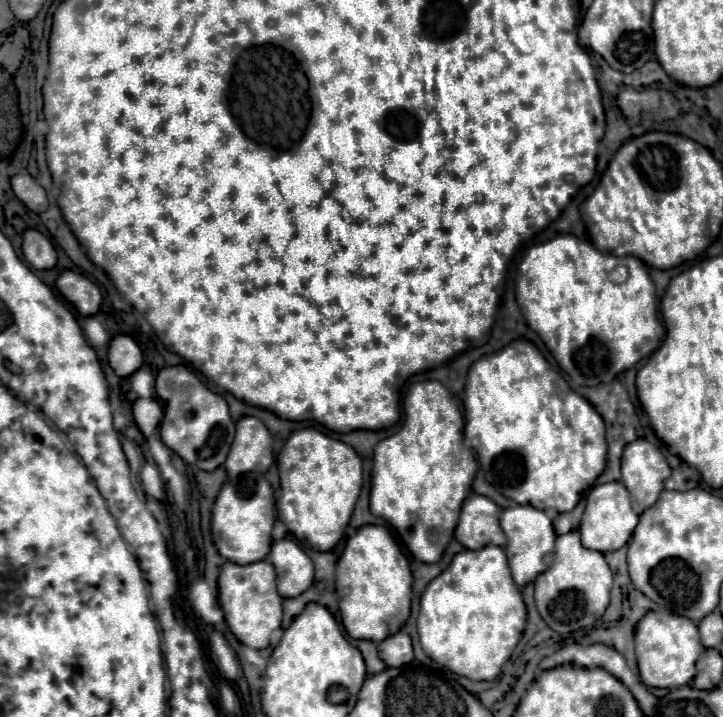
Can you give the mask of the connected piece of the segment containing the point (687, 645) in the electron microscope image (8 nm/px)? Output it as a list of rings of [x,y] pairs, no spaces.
[[[648,611],[636,625],[636,659],[644,685],[682,687],[696,675],[696,659],[704,651],[692,619],[668,611]]]

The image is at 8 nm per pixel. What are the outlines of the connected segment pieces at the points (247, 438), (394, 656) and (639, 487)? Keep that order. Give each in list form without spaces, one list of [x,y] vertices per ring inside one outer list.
[[[242,417],[236,423],[236,437],[224,463],[228,477],[232,479],[248,471],[266,473],[272,461],[272,437],[266,425],[256,417]]]
[[[398,631],[392,637],[386,637],[382,643],[378,643],[378,651],[386,667],[400,667],[414,659],[410,635],[404,631]]]
[[[636,439],[624,447],[622,455],[622,483],[630,491],[632,507],[640,515],[652,507],[664,489],[664,479],[670,477],[670,467],[660,453],[646,439]]]

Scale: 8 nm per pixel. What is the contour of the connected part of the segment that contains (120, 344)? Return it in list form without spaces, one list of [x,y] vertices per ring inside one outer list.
[[[116,335],[108,349],[108,361],[118,377],[130,377],[142,367],[142,353],[132,337]]]

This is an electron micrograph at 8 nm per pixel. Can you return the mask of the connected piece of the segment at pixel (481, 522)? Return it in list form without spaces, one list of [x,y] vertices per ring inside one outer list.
[[[470,493],[462,505],[454,537],[466,549],[482,549],[486,545],[506,545],[506,537],[498,525],[500,507],[478,493]]]

